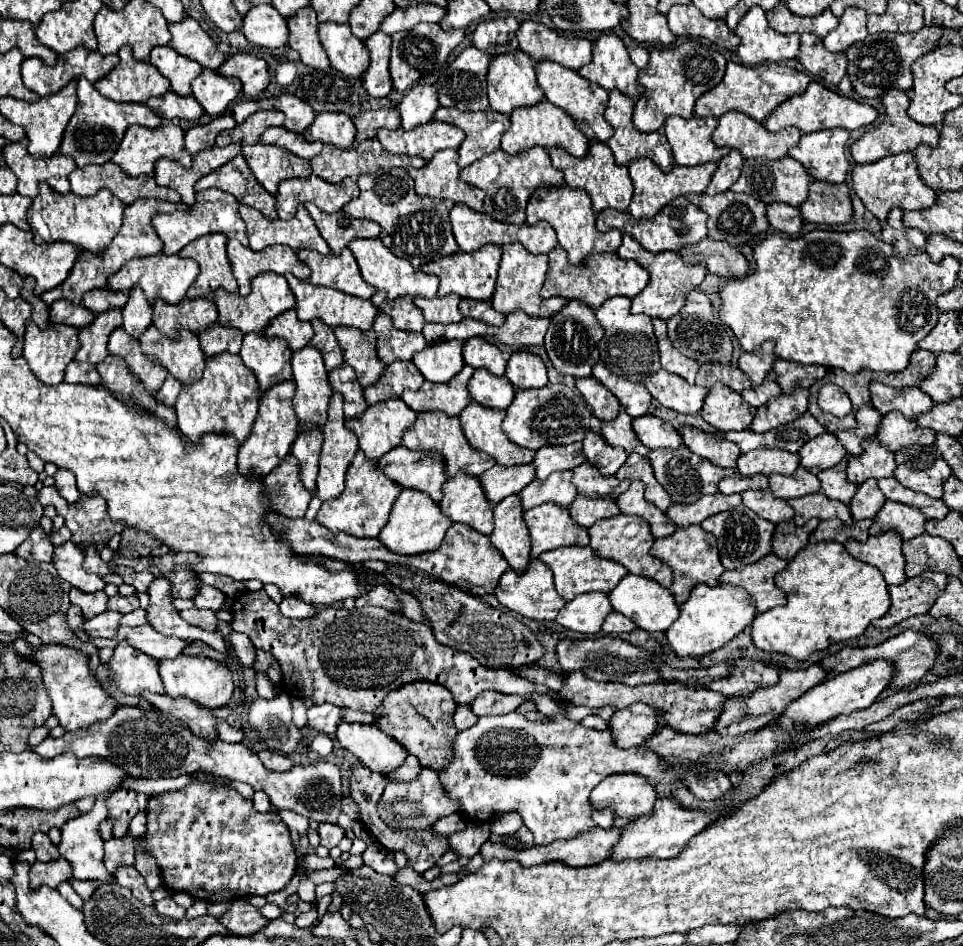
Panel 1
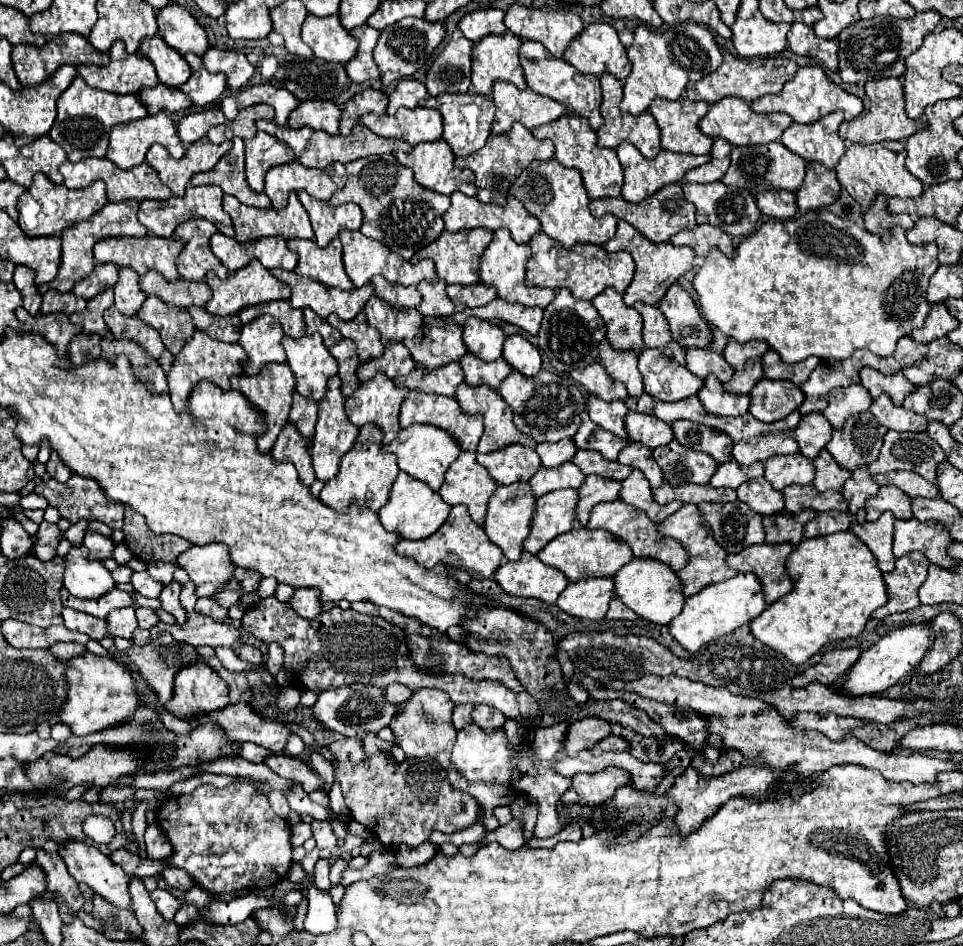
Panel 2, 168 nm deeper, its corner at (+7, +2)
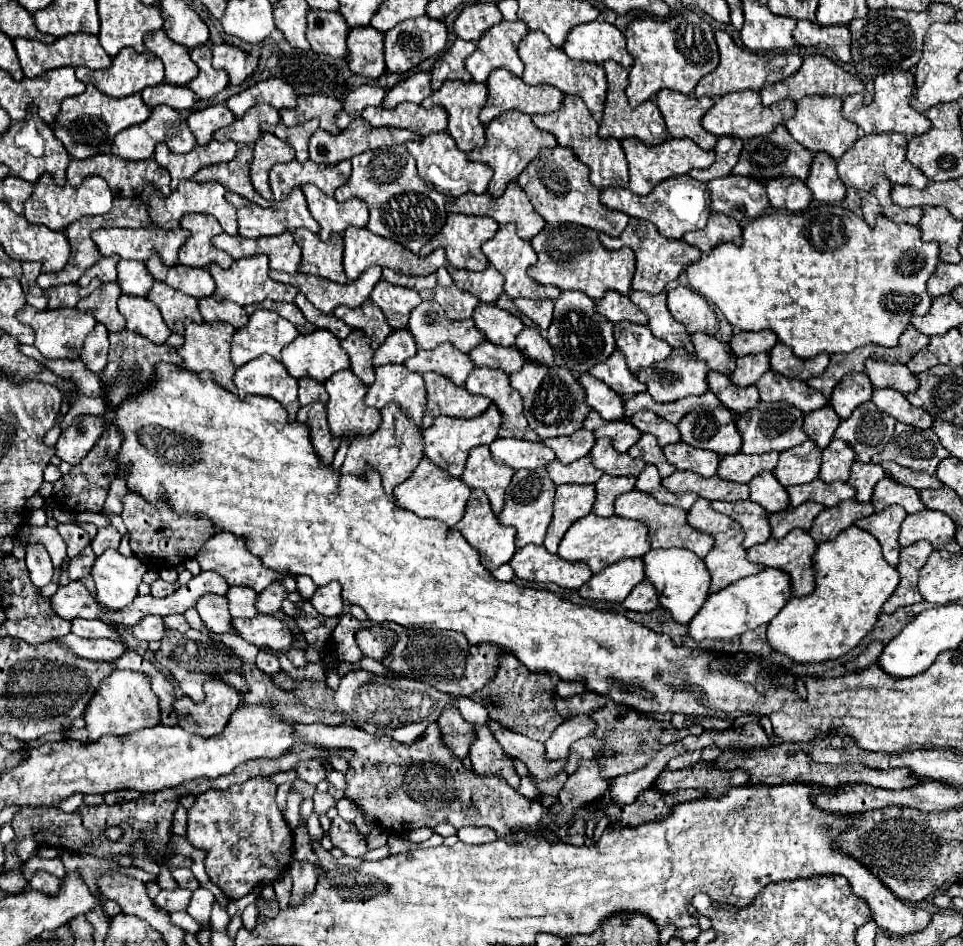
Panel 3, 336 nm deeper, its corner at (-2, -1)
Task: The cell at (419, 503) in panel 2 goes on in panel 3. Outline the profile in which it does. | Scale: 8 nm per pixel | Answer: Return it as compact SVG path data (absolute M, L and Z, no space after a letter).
M422 458L420 464L414 468L414 472L408 476L408 480L404 480L402 484L398 484L394 488L394 498L396 498L396 506L414 512L420 518L436 518L440 522L444 522L448 528L452 528L464 514L466 508L466 500L472 494L470 488L466 488L466 484L462 484L460 478L452 478L446 476L436 464L430 464L430 460Z

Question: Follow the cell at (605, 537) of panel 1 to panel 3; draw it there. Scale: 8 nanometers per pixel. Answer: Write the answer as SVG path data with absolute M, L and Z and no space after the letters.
M638 490L618 496L618 500L614 504L614 514L646 524L650 548L686 548L686 550L692 550L698 558L706 558L708 550L714 544L712 536L698 532L686 524L686 512L680 512L680 508L668 506L668 504L660 504L652 496L646 496L644 492L638 492Z

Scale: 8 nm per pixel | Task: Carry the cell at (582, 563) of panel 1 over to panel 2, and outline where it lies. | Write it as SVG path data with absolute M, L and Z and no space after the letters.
M581 527L573 529L571 533L561 533L561 537L549 541L545 549L539 551L539 559L545 565L559 569L571 583L575 583L587 577L613 577L625 563L633 559L633 551L629 549L629 545L621 543L617 537L613 537L613 533L605 529Z

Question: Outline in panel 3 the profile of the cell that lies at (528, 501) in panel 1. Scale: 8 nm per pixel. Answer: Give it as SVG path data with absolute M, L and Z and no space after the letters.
M588 456L576 460L568 466L564 466L560 460L552 460L546 470L556 486L560 486L560 484L596 484L598 478L604 474L602 470L598 470L590 464Z

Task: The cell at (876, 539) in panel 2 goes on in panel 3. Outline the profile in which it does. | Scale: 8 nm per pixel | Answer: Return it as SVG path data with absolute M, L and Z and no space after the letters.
M890 506L882 514L872 514L872 516L856 522L858 528L870 532L880 542L884 558L892 566L898 566L898 562L900 562L898 560L900 558L898 534L900 534L900 526L902 526L904 518L906 518L906 510L902 510L898 506Z

